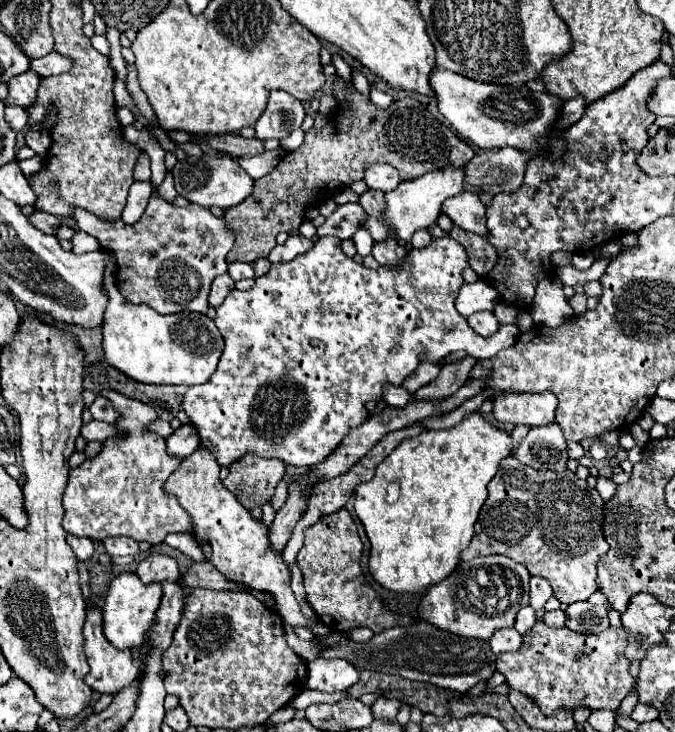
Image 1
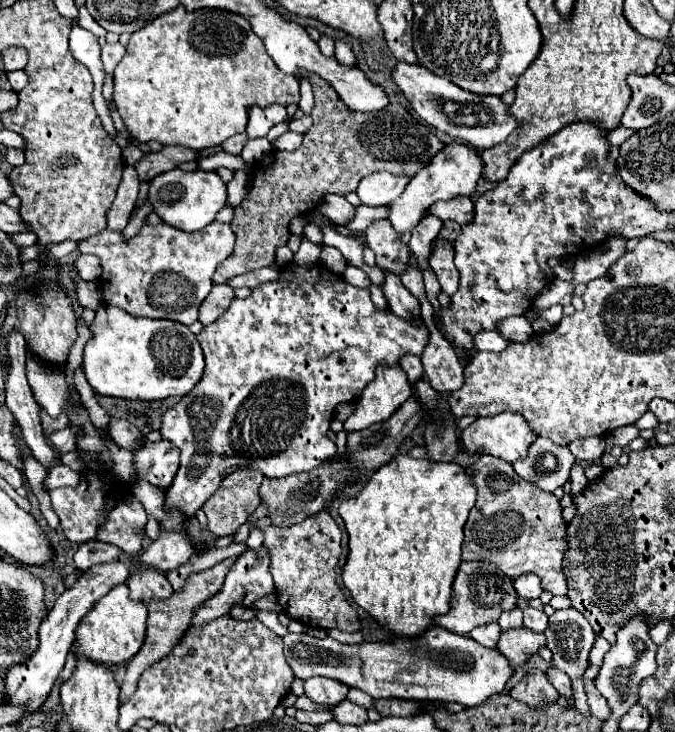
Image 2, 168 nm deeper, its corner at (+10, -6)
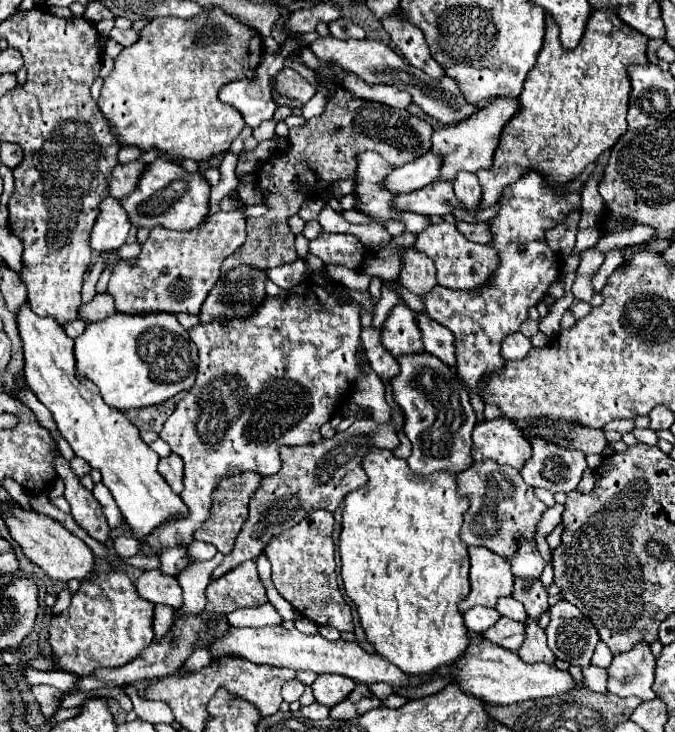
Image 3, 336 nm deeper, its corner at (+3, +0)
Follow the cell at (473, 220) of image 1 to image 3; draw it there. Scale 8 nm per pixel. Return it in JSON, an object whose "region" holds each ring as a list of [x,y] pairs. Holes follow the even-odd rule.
{"region":[[[466,171],[458,173],[454,179],[454,193],[464,203],[466,209],[470,209],[470,211],[478,209],[482,191],[480,191],[478,177],[474,173],[466,173]]]}

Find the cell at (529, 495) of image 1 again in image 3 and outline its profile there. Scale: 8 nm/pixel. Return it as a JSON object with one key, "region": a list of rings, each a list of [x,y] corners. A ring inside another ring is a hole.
{"region":[[[494,461],[474,463],[472,469],[466,469],[456,477],[458,493],[468,497],[470,507],[464,513],[464,525],[460,531],[460,539],[466,545],[486,547],[500,557],[508,559],[516,553],[516,541],[520,537],[528,537],[534,541],[536,525],[540,515],[548,509],[542,501],[538,501],[532,493],[532,487],[524,483],[518,469],[508,469],[508,465],[496,465]]]}

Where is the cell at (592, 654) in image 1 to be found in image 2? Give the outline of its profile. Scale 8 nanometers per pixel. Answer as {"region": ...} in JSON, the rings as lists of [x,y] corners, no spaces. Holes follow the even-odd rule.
{"region":[[[517,627],[513,631],[503,631],[497,643],[499,653],[511,663],[513,669],[523,667],[531,655],[535,655],[541,647],[547,647],[543,633],[533,633],[527,627]]]}

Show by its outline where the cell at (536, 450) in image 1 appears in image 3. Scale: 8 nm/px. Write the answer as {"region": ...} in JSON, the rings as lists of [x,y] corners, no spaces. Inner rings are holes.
{"region":[[[536,439],[532,441],[532,457],[520,473],[530,487],[542,487],[552,493],[570,493],[578,487],[586,467],[586,457],[582,453]]]}

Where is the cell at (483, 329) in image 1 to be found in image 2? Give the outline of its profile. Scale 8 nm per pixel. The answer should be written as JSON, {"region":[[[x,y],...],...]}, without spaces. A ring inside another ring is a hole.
{"region":[[[479,331],[475,337],[473,337],[473,345],[475,345],[475,351],[503,351],[509,341],[505,337],[501,337],[497,331]]]}

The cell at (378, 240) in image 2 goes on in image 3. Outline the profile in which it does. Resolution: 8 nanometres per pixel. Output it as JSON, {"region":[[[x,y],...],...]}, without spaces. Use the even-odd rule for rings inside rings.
{"region":[[[408,249],[402,257],[404,257],[404,265],[398,277],[400,283],[418,297],[428,295],[438,285],[432,259],[424,257],[424,253],[414,253],[414,249]]]}

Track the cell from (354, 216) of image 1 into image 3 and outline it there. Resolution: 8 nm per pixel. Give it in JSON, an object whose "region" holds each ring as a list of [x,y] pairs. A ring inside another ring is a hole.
{"region":[[[442,179],[424,189],[398,195],[396,205],[398,209],[420,213],[426,217],[432,217],[432,215],[444,217],[444,215],[454,213],[454,209],[464,209],[464,205],[456,199],[452,191],[452,183],[442,181]]]}

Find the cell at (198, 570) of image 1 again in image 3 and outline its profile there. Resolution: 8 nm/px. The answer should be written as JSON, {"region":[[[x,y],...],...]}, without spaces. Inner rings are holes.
{"region":[[[362,419],[352,423],[346,431],[336,433],[332,439],[322,439],[316,445],[280,447],[280,471],[276,475],[262,477],[260,487],[252,493],[248,501],[248,517],[236,537],[236,545],[232,553],[228,553],[222,559],[222,563],[214,569],[212,577],[218,579],[220,575],[232,571],[240,563],[256,559],[272,537],[298,525],[304,517],[308,517],[308,513],[316,509],[336,511],[336,507],[344,501],[344,497],[350,491],[364,485],[366,475],[362,471],[360,461],[370,451],[370,447],[392,451],[398,445],[400,441],[396,437],[392,421],[378,425],[374,419]]]}

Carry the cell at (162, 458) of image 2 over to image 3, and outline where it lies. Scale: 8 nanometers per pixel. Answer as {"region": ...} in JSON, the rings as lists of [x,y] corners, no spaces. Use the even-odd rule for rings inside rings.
{"region":[[[172,453],[168,459],[160,459],[158,469],[160,469],[162,477],[166,479],[166,483],[172,487],[172,491],[180,495],[184,489],[184,485],[182,485],[182,473],[184,473],[182,461]]]}

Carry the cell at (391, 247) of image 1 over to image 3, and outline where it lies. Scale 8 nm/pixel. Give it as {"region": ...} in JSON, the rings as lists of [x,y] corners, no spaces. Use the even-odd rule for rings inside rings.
{"region":[[[418,315],[418,325],[422,329],[424,351],[444,361],[448,367],[456,367],[456,345],[454,335],[446,327],[438,325],[434,319],[426,315]]]}

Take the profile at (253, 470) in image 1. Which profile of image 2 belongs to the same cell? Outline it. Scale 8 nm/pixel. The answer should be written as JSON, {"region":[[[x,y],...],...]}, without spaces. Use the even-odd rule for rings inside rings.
{"region":[[[241,469],[241,471],[235,471],[233,475],[227,475],[223,481],[221,481],[221,487],[209,497],[209,501],[205,503],[203,511],[209,519],[209,529],[217,535],[217,537],[223,537],[223,535],[233,535],[247,519],[249,515],[261,505],[261,495],[259,495],[259,487],[263,483],[263,477],[261,471],[255,471],[255,469]]]}

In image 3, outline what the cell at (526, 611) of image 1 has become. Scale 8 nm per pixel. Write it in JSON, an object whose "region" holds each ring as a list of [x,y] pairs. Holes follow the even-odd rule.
{"region":[[[500,597],[496,601],[496,611],[504,617],[510,617],[514,621],[524,621],[526,613],[524,613],[524,605],[520,605],[516,599],[512,597]]]}

